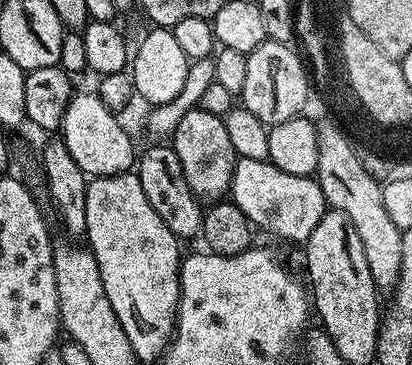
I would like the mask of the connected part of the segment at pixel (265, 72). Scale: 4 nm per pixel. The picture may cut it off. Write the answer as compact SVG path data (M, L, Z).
M266 39L261 46L257 46L257 50L247 53L241 104L249 110L249 114L257 114L257 118L261 118L261 122L268 126L300 115L307 104L309 72L304 57L293 49L291 44Z

